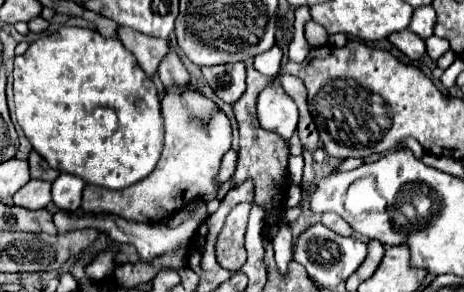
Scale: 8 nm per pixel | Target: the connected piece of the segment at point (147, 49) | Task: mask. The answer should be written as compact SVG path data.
M119 28L119 40L121 44L135 54L139 66L147 72L147 76L155 76L161 60L167 56L169 52L169 42L167 40L161 40L161 38L151 38L151 36L145 36L137 30L131 30L131 28Z

